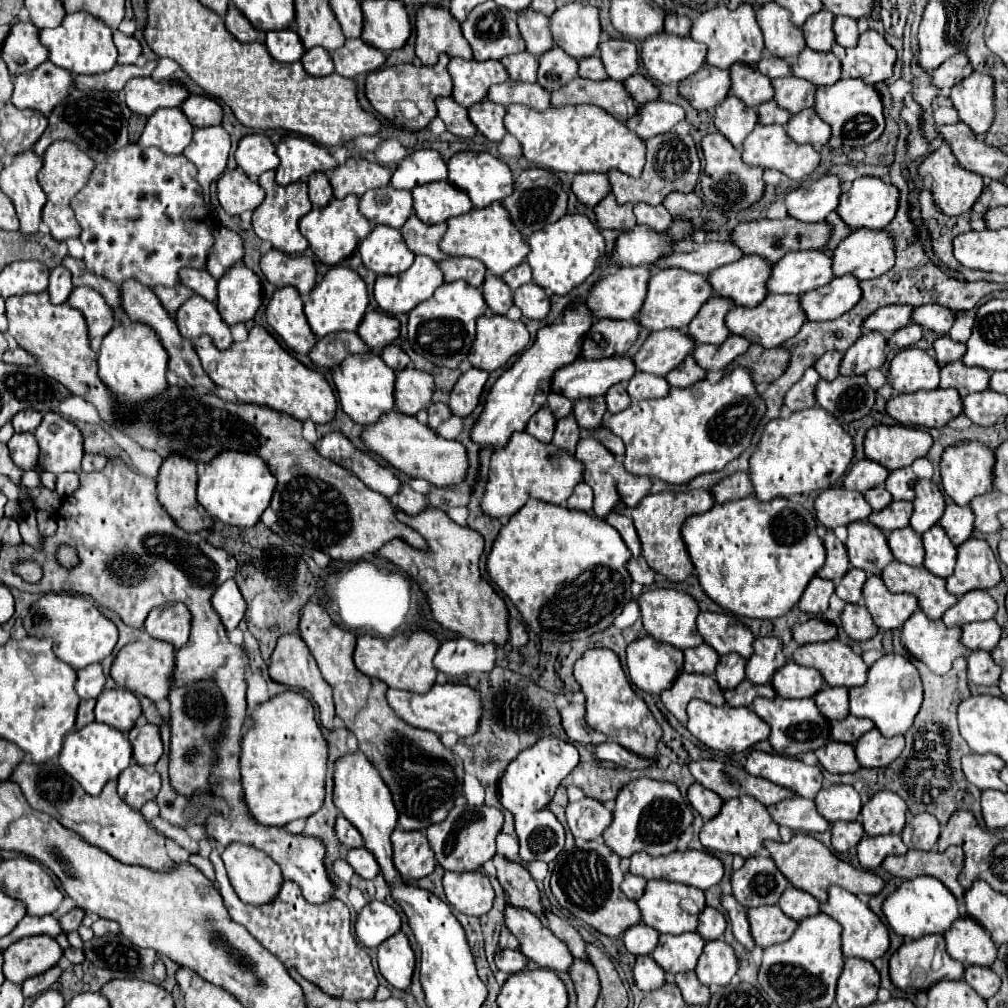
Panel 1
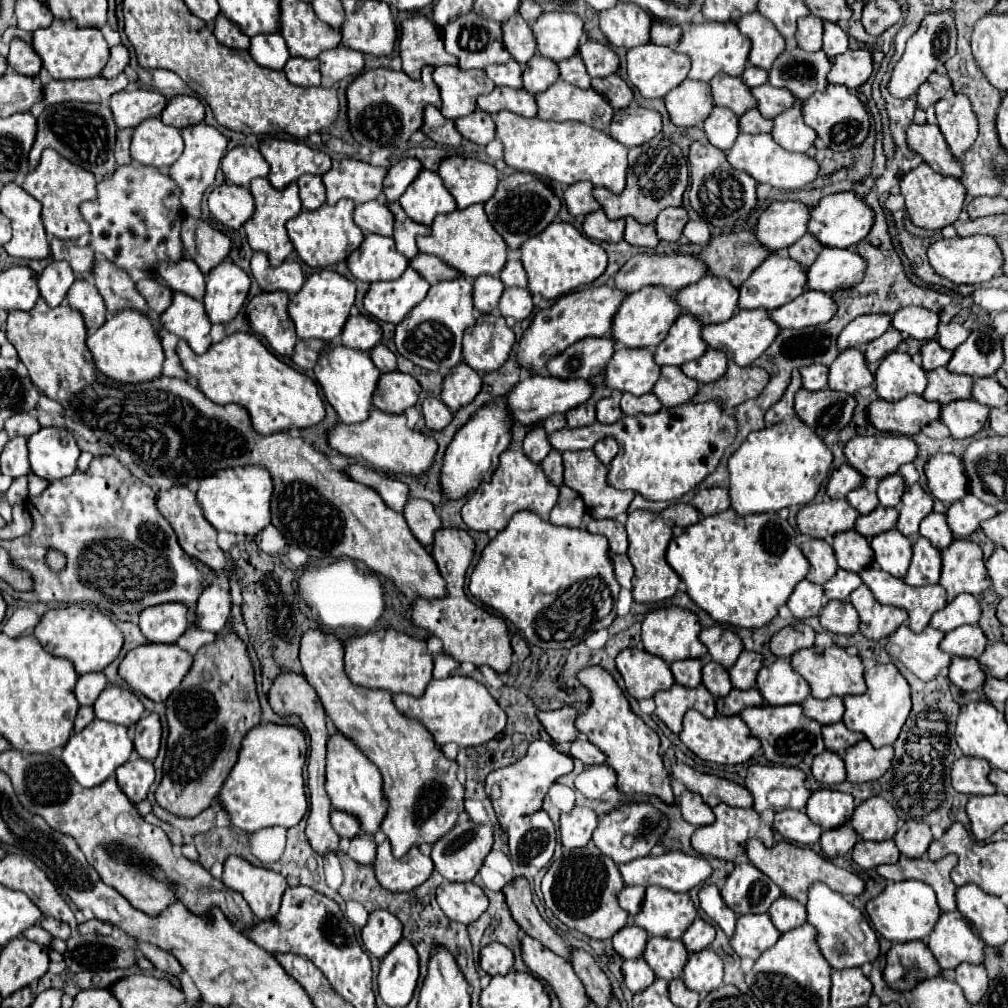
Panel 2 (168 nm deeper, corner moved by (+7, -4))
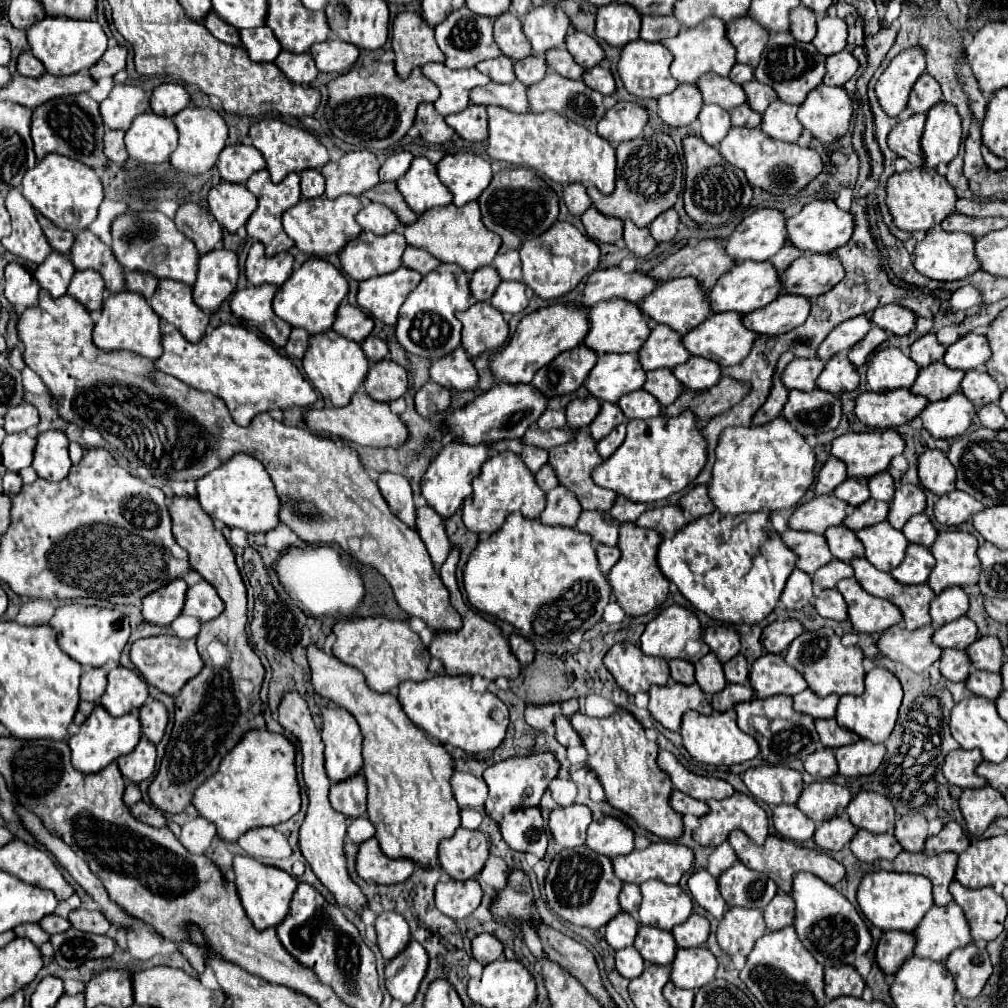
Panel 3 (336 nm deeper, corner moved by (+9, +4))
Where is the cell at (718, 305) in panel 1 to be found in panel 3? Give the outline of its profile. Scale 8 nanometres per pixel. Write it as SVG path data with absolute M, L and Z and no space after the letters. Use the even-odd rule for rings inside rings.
M662 323L652 329L646 343L640 347L638 355L646 371L660 367L674 369L676 365L682 365L690 359L690 353L682 343L682 335Z

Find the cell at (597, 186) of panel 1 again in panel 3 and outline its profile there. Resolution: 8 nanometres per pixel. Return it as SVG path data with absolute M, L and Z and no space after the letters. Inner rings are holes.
M572 183L564 187L564 203L572 215L582 215L590 205L590 197L586 195L586 187L582 183Z

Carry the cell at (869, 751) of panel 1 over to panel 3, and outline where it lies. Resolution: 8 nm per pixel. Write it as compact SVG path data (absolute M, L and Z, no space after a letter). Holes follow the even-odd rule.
M856 741L852 745L844 745L836 749L838 773L842 777L860 777L870 775L880 767L880 761L886 753L886 745L874 745L870 741Z

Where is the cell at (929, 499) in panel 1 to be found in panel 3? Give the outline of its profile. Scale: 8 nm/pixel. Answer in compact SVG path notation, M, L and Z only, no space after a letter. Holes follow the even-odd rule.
M902 485L896 489L896 497L890 503L888 521L894 529L902 529L904 523L916 515L922 513L926 507L926 495L920 485Z

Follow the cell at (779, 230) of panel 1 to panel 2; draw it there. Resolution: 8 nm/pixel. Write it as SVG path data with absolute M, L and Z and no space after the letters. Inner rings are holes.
M750 231L712 237L710 243L698 253L698 259L708 267L710 275L726 277L738 287L750 277L756 265L770 255L770 251L754 239L756 237Z

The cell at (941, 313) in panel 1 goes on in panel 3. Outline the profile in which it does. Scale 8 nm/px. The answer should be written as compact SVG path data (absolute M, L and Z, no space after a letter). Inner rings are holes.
M884 305L872 313L872 323L894 333L894 335L908 335L916 329L916 313L912 309L900 305Z

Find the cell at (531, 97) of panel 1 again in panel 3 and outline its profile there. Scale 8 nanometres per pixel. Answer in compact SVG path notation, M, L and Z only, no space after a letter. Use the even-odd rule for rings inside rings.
M516 79L512 83L494 83L490 81L484 87L470 91L470 101L478 105L498 105L514 113L526 113L530 109L526 87Z

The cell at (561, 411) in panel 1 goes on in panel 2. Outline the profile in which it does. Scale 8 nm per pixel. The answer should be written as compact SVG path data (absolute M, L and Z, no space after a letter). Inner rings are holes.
M552 415L552 417L548 417L548 419L542 423L542 427L544 427L546 433L554 433L554 431L566 427L566 419L564 419L564 415Z

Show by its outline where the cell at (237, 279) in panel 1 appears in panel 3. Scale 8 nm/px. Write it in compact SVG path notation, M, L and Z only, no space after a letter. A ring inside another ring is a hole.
M218 247L212 253L202 255L198 279L192 289L194 303L206 313L214 313L236 291L238 275L238 257L234 251Z

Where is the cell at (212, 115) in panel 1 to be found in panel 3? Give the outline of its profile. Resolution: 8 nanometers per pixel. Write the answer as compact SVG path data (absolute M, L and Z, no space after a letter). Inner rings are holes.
M164 83L156 87L150 99L152 111L164 117L174 117L188 105L190 105L188 91L182 85L174 85L174 83Z

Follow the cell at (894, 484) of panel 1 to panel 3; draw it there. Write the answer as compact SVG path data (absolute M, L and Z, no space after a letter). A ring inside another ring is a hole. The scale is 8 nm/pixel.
M882 471L882 473L874 475L868 485L870 485L870 493L872 493L874 499L892 501L892 497L894 497L894 479L888 471Z

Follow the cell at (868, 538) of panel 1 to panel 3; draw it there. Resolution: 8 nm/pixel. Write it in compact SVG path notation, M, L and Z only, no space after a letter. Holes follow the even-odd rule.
M844 525L830 527L824 533L824 537L826 537L826 541L830 545L830 551L836 559L852 561L856 557L864 557L864 545L856 537L856 533L850 531L848 527L844 527Z

